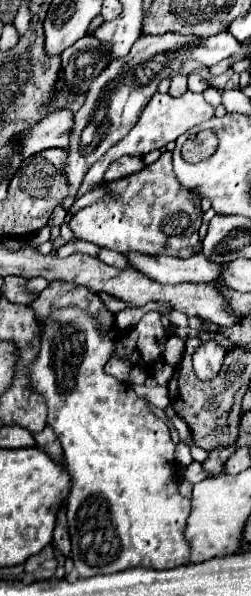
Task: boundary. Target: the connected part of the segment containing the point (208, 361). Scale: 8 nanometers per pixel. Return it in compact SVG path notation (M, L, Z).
M214 340L204 342L200 348L196 348L196 352L192 354L196 376L200 380L210 380L212 376L216 376L216 372L220 372L222 368L224 354L226 354L226 348Z

